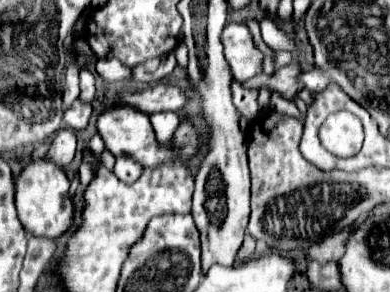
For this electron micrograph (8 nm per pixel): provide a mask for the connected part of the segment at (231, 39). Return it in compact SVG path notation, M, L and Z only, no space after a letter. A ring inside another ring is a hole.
M227 25L223 29L223 55L231 67L231 75L237 81L247 81L249 77L261 73L263 53L255 49L253 37L245 25Z

